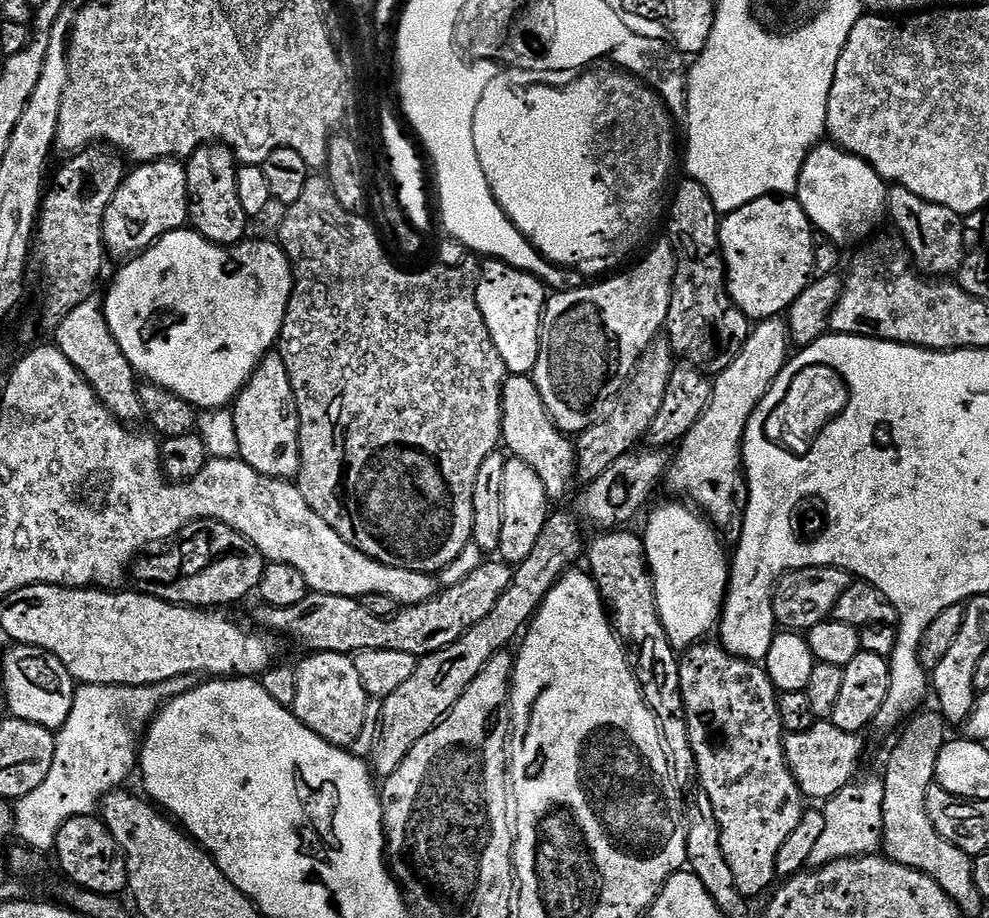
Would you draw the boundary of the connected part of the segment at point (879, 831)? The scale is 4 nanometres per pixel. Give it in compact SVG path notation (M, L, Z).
M880 778L862 780L846 785L842 790L838 790L838 794L823 801L822 811L826 818L826 827L822 829L820 839L810 854L809 869L821 868L847 856L866 856L881 851L884 843L882 822L884 781Z

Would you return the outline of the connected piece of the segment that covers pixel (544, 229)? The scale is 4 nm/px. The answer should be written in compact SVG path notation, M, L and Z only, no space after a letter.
M589 70L586 74L581 74L575 78L563 77L557 79L557 77L551 72L539 72L537 74L529 75L528 77L509 72L510 74L504 74L504 72L498 72L491 80L484 86L484 89L478 92L479 94L479 109L474 116L472 116L472 121L470 122L470 127L473 131L474 136L474 147L478 152L478 160L481 163L482 171L486 176L486 182L490 186L494 186L496 192L496 200L500 204L500 209L507 214L507 216L512 220L512 225L514 225L521 234L528 239L529 242L534 245L535 248L541 252L544 257L550 261L551 264L561 265L569 270L575 270L581 274L589 274L588 272L604 272L600 274L608 274L613 270L619 269L624 259L647 238L652 232L652 227L656 224L656 219L660 216L660 204L656 199L660 196L660 191L664 188L664 183L668 180L668 171L672 168L672 151L676 148L676 138L678 138L676 132L672 132L668 128L668 116L664 116L664 108L660 108L660 104L656 101L655 96L651 96L645 88L640 88L640 84L635 84L633 80L628 80L626 77L612 72L610 70Z

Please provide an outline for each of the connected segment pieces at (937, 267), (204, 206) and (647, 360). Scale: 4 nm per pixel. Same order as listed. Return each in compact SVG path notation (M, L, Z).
M899 186L888 188L887 215L896 223L895 231L904 237L906 246L912 251L913 261L921 273L928 278L948 278L959 273L964 264L965 221L954 210L938 206L938 202L926 202L918 194Z
M219 142L203 144L186 160L188 224L212 244L231 246L249 235L250 217L238 199L238 161L232 150Z
M659 336L645 350L637 369L621 387L615 402L596 423L579 433L576 440L576 475L584 482L598 478L624 453L633 451L640 443L658 416L666 385L676 365L676 355L667 337Z

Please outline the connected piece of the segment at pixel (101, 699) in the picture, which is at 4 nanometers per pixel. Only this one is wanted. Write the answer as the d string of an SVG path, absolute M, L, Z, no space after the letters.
M201 673L178 675L168 678L165 682L143 684L134 687L131 684L81 684L73 689L74 704L71 706L70 715L63 726L57 731L54 762L51 763L50 773L45 782L37 790L21 796L13 805L15 814L15 835L23 845L36 852L42 850L53 851L56 845L58 830L72 817L91 816L101 805L108 793L123 787L123 784L137 769L139 763L139 745L135 740L124 718L126 706L140 700L140 716L144 722L151 721L168 704L169 701L182 694L188 693L202 682Z

